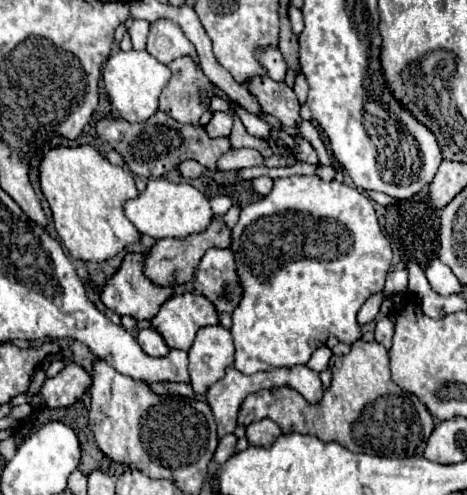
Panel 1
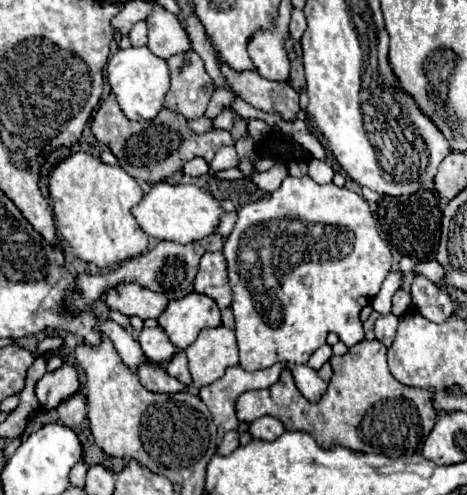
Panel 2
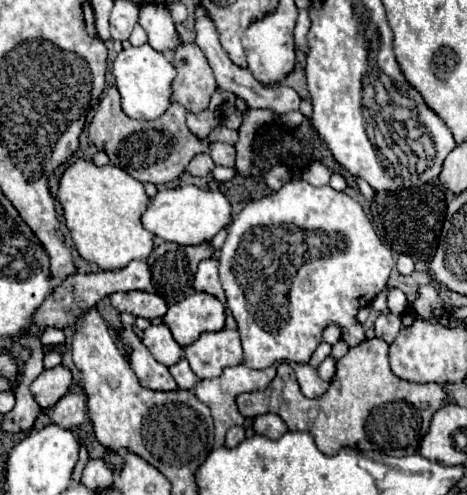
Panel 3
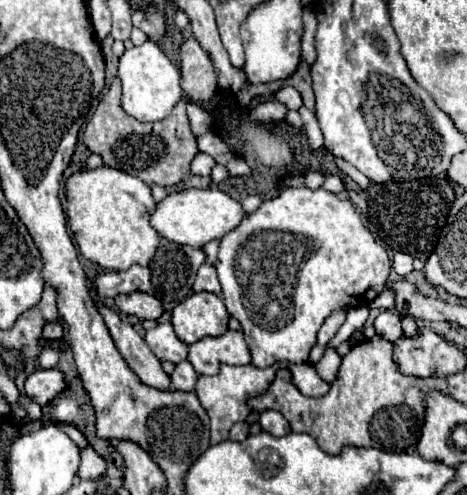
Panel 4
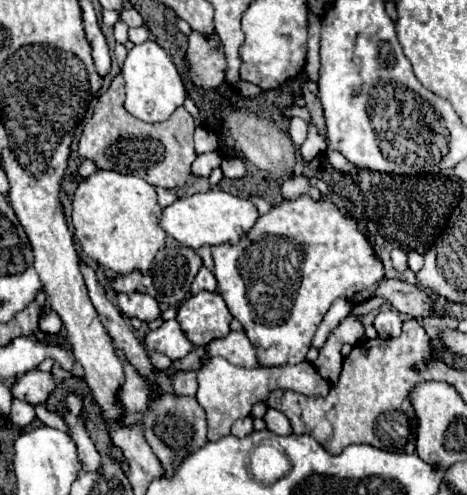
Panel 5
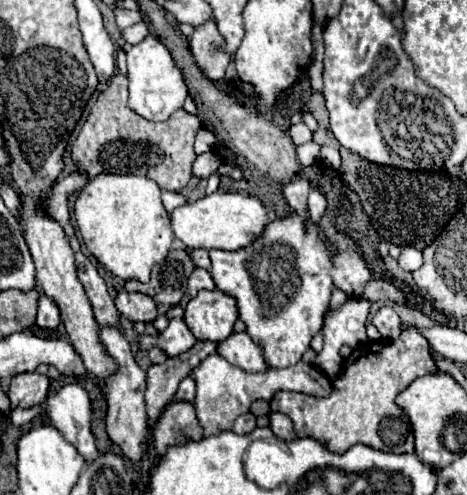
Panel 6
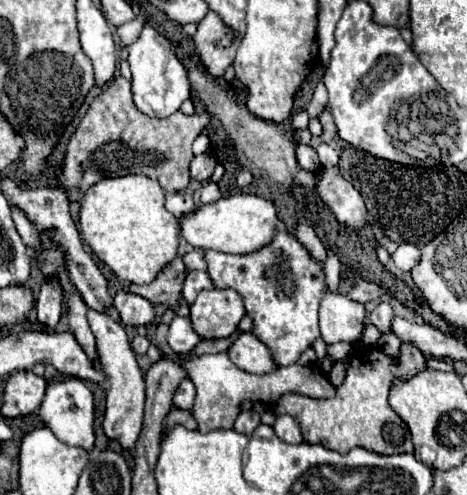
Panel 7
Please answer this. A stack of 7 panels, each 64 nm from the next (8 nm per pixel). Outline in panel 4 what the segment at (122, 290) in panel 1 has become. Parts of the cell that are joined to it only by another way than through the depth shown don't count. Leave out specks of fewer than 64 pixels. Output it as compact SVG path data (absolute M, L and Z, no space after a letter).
M144 292L120 294L120 296L116 296L116 306L120 312L138 316L140 320L156 320L164 312L160 300L150 294L144 294Z

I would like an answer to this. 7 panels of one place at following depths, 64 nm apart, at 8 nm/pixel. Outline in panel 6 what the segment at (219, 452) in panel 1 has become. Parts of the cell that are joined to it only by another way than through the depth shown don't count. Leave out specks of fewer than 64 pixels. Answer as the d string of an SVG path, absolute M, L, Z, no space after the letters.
M246 412L246 414L242 414L242 416L236 418L232 430L234 430L236 434L248 434L248 432L252 432L254 428L256 428L256 416L254 416L252 412Z

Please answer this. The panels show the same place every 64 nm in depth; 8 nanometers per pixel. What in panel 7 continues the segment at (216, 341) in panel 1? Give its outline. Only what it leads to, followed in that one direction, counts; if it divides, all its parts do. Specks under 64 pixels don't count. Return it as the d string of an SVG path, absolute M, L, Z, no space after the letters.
M252 332L242 334L228 350L228 356L238 368L252 374L268 374L278 368L278 364L272 360L270 348L260 342Z

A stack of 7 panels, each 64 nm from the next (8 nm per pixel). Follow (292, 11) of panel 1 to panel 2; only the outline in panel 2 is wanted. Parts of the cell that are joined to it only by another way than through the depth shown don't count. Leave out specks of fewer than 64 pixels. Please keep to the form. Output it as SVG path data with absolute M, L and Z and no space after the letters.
M294 10L292 12L292 22L290 22L290 36L294 38L294 40L300 40L300 36L304 34L304 30L306 30L306 18L304 18L304 12L302 10Z

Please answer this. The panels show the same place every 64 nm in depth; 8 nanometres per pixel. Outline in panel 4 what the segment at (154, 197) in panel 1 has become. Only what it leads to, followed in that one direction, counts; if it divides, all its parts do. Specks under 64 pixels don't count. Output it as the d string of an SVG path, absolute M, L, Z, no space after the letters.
M190 188L190 190L182 190L182 192L174 192L166 196L156 206L156 212L152 214L150 222L164 238L176 244L188 244L192 248L202 248L204 244L212 240L220 240L222 236L232 232L232 228L236 228L236 224L240 224L244 216L246 212L242 204L230 198L226 192L218 188L208 188L208 190Z

